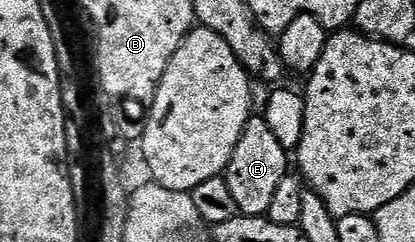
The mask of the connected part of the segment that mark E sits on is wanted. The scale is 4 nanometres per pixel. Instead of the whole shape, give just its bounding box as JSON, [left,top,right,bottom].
[223,116,291,217]

